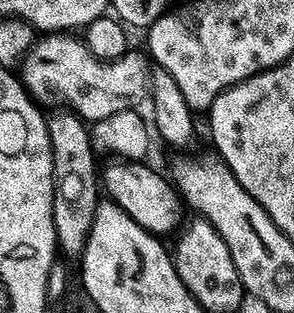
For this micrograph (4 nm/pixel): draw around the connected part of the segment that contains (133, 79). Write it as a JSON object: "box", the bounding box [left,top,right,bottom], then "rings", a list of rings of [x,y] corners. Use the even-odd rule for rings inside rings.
{"box":[38,31,149,122],"rings":[[[70,31],[49,32],[38,38],[43,42],[43,84],[47,84],[47,92],[55,92],[56,101],[62,102],[84,122],[96,122],[118,111],[138,109],[139,103],[148,99],[149,60],[142,51],[128,50],[116,60],[99,60],[87,49],[84,41]]]}

